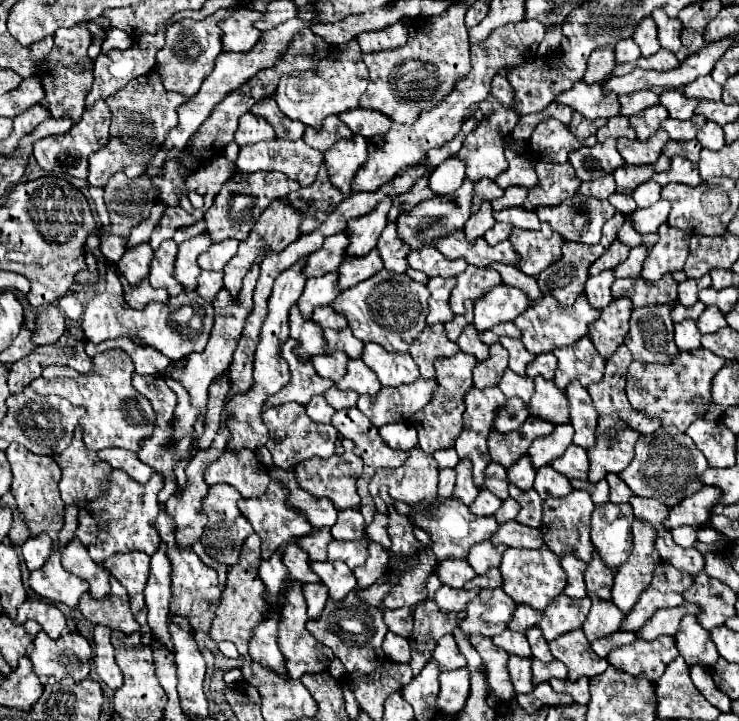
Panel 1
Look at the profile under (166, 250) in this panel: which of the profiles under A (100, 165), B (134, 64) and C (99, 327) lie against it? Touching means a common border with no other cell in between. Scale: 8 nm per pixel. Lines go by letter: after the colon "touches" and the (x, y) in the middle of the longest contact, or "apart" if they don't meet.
A: apart
B: apart
C: touches (177, 295)

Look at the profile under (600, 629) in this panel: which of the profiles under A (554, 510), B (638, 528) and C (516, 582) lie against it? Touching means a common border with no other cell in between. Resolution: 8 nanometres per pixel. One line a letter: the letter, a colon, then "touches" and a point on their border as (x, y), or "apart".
A: apart
B: touches (618, 607)
C: apart

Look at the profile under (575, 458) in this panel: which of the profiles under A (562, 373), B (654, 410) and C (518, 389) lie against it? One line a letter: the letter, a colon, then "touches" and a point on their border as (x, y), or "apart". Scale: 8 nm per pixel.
A: apart
B: apart
C: apart

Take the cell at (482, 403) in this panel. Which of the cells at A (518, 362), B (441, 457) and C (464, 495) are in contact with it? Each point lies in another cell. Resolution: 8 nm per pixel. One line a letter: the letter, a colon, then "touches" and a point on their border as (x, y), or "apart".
A: apart
B: touches (456, 453)
C: touches (471, 472)

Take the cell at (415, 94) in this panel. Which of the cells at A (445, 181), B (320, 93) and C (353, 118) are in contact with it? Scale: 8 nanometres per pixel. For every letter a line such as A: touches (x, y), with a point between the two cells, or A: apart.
A: apart
B: touches (368, 78)
C: touches (379, 112)

